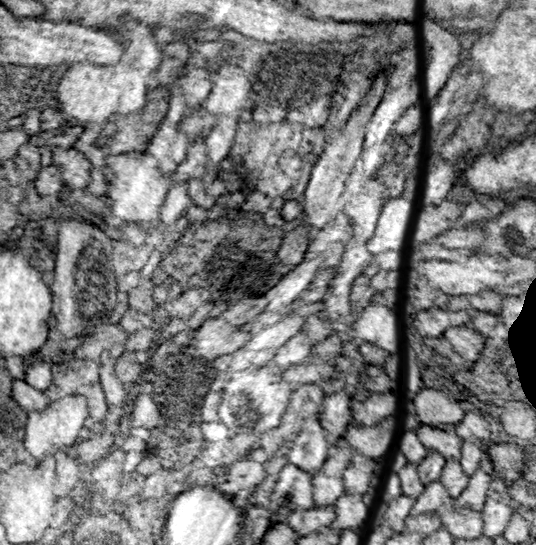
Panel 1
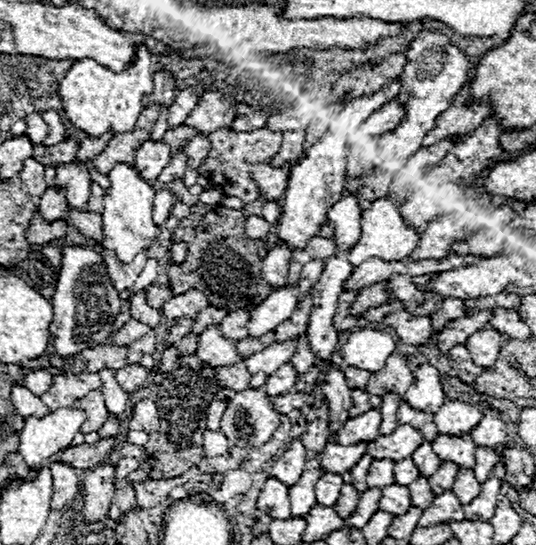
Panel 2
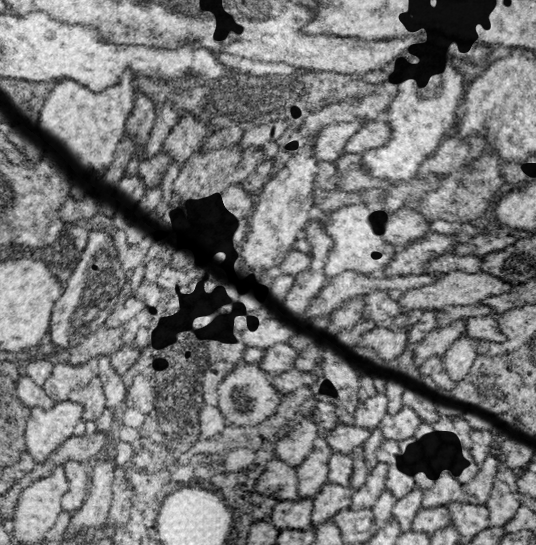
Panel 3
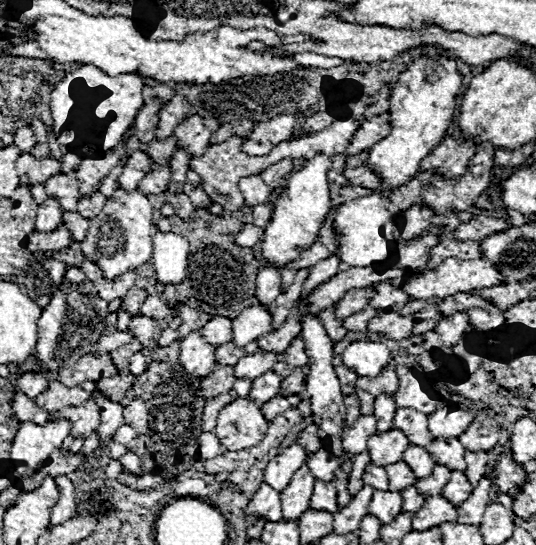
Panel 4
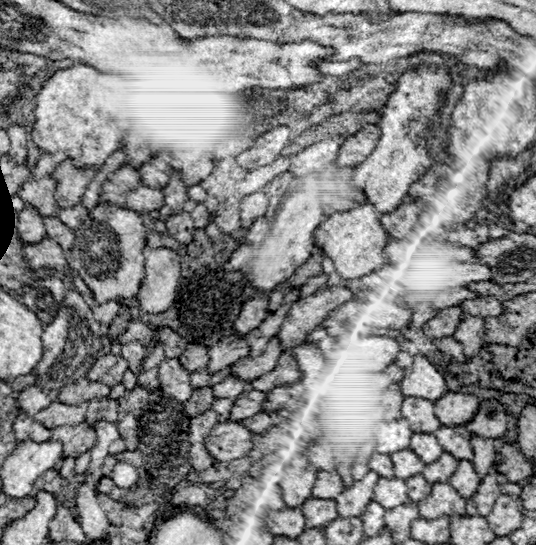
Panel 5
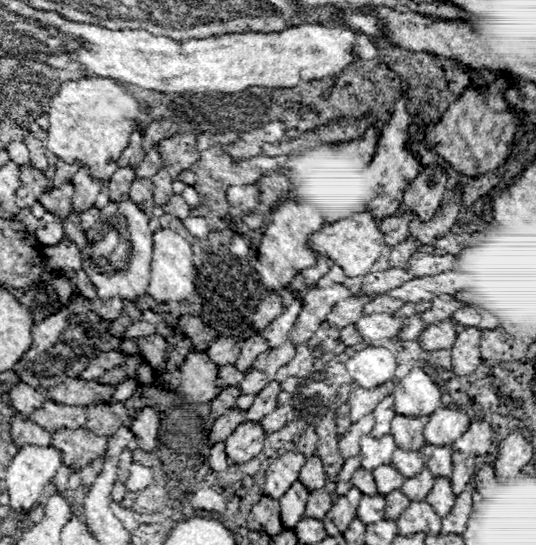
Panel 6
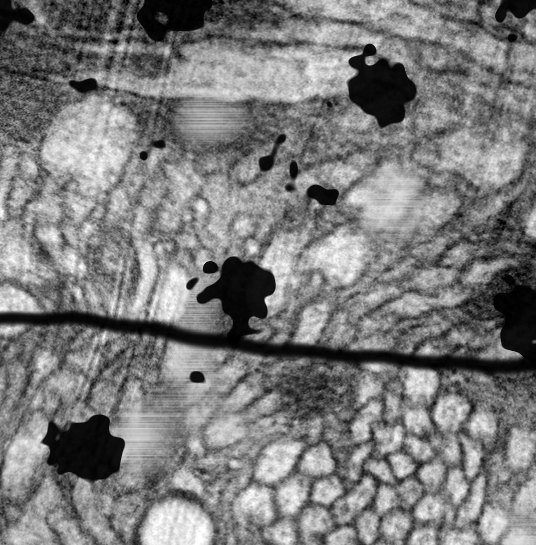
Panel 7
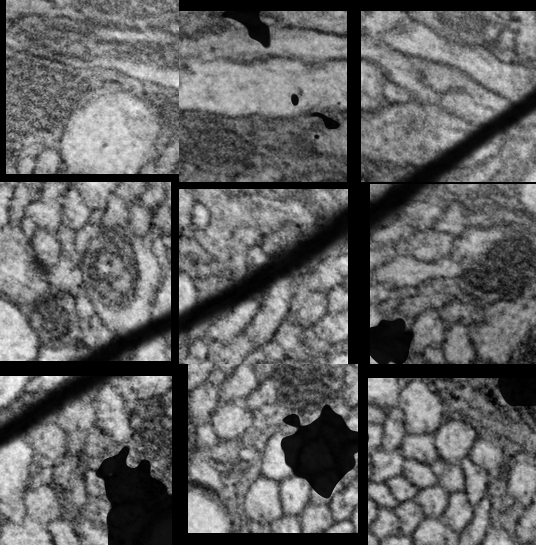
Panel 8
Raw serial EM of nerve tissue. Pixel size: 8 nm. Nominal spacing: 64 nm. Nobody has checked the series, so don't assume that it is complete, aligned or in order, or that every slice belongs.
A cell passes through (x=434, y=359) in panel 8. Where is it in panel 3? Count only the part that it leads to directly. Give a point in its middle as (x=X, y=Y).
(x=432, y=367)

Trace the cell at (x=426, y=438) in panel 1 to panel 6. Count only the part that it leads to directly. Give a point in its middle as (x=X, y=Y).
(x=440, y=459)

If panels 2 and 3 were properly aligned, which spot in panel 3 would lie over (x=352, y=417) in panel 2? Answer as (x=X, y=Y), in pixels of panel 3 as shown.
(x=360, y=395)

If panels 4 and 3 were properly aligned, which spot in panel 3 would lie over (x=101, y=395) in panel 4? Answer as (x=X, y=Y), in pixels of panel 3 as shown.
(x=106, y=378)

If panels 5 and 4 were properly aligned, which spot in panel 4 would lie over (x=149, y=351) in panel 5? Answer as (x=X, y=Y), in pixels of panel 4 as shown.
(x=161, y=331)

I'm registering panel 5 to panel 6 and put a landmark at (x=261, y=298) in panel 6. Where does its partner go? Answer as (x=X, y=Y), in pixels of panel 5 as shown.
(x=238, y=315)

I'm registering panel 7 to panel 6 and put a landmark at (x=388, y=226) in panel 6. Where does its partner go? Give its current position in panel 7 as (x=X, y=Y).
(x=390, y=232)

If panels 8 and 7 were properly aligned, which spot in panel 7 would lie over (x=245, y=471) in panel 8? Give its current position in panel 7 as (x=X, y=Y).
(x=233, y=479)

